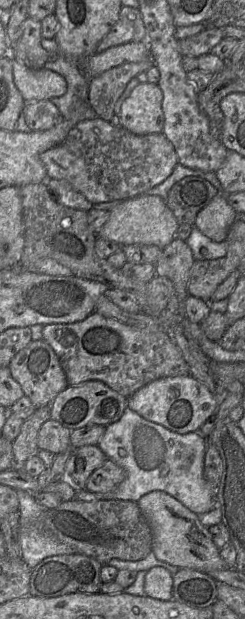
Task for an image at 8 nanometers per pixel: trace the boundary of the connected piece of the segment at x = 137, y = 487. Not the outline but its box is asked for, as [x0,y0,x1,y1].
[74,408,217,515]

